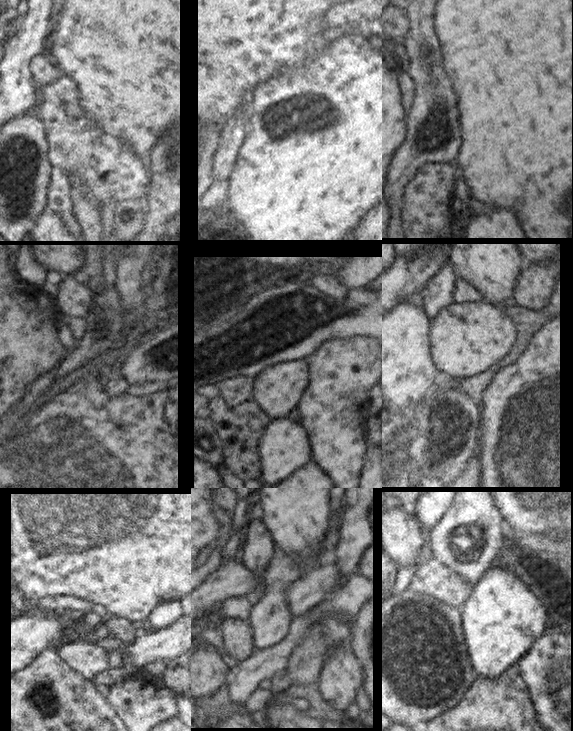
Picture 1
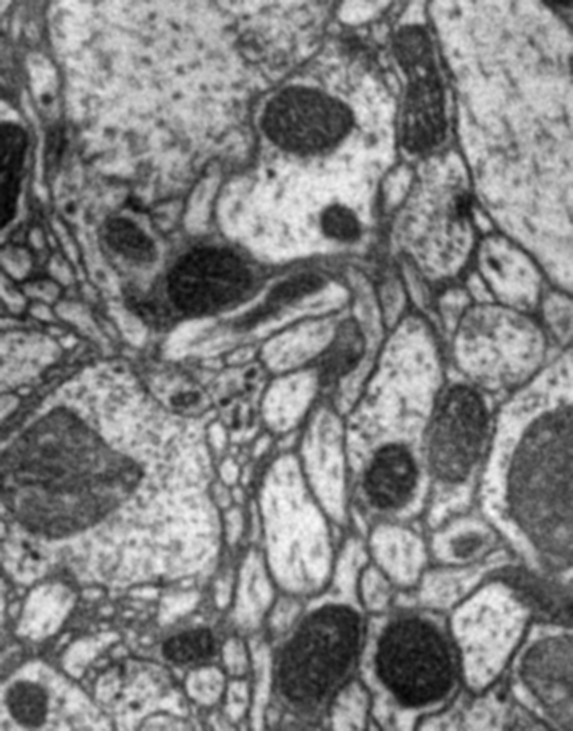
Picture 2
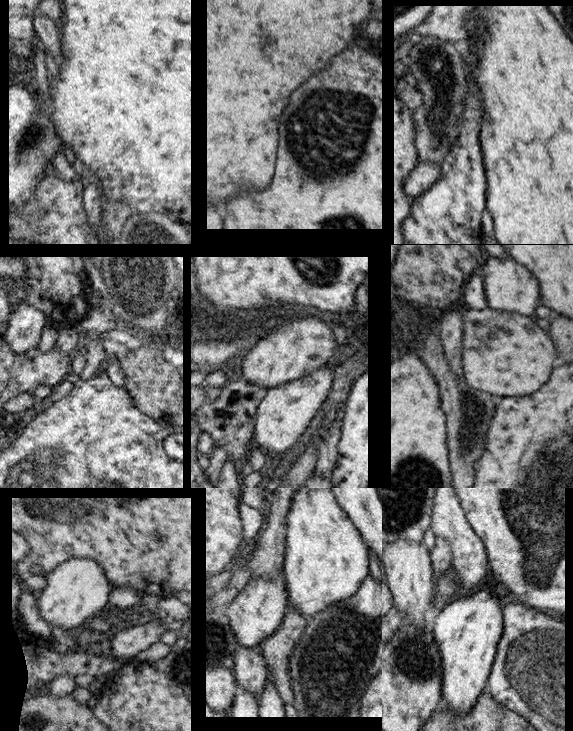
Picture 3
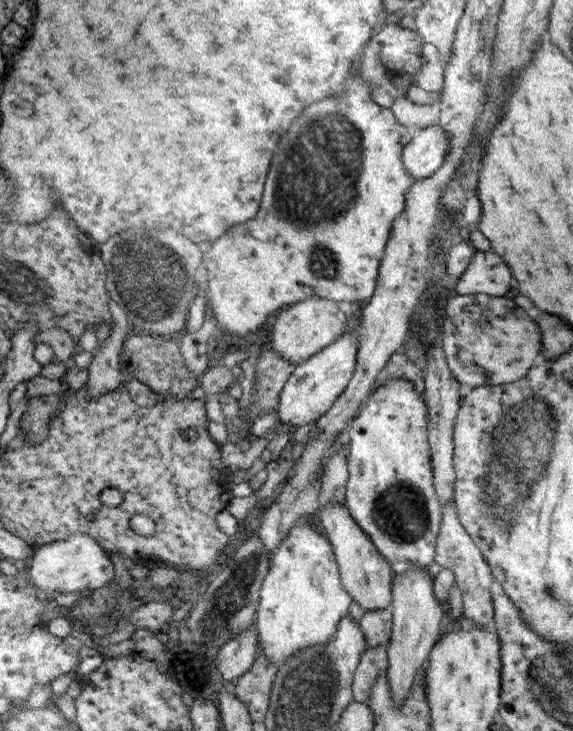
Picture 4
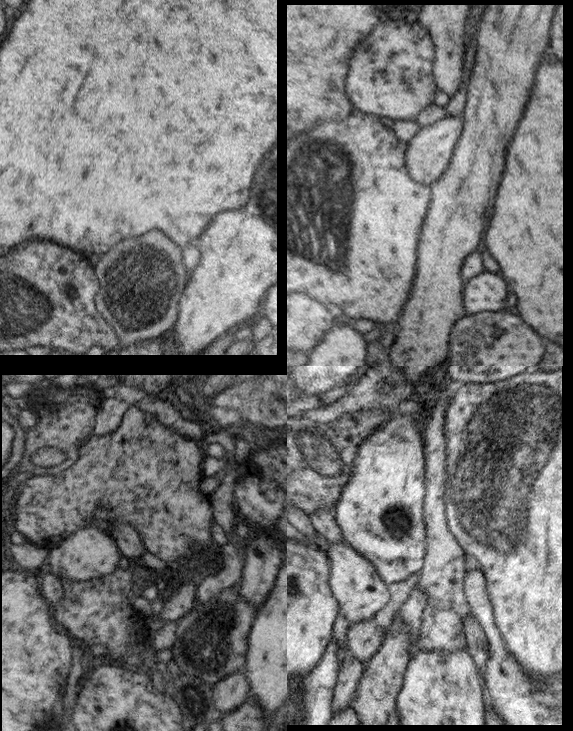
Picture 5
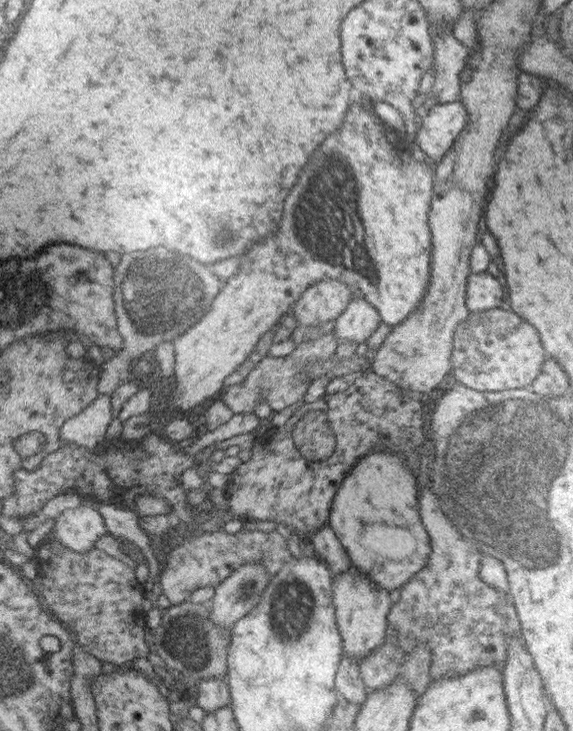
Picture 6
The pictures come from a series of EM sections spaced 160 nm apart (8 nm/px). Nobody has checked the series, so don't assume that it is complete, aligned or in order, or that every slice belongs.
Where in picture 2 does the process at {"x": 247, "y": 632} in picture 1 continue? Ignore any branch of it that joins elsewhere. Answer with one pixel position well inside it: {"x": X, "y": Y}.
{"x": 235, "y": 657}

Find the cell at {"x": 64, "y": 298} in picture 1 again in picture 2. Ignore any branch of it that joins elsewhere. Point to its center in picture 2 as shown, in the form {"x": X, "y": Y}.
{"x": 77, "y": 312}

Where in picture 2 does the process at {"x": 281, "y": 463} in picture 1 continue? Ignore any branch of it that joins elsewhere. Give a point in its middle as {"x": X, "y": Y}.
{"x": 287, "y": 400}

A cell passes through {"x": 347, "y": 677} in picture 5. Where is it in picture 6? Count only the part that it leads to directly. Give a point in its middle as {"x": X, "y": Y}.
{"x": 341, "y": 725}

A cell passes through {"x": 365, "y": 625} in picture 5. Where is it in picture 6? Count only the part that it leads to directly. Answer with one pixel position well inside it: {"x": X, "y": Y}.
{"x": 383, "y": 668}

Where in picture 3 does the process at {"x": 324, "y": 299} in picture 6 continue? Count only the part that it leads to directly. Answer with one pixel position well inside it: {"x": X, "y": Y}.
{"x": 299, "y": 347}

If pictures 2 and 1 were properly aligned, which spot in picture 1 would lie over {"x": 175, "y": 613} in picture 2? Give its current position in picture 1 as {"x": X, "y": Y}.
{"x": 186, "y": 627}

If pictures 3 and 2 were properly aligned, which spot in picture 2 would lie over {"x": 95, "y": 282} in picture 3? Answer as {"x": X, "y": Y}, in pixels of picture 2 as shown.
{"x": 79, "y": 276}

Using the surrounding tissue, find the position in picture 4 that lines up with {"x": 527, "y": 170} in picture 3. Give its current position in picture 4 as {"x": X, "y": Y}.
{"x": 515, "y": 163}

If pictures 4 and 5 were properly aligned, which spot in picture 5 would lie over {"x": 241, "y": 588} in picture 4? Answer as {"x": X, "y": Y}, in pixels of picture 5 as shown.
{"x": 240, "y": 598}

